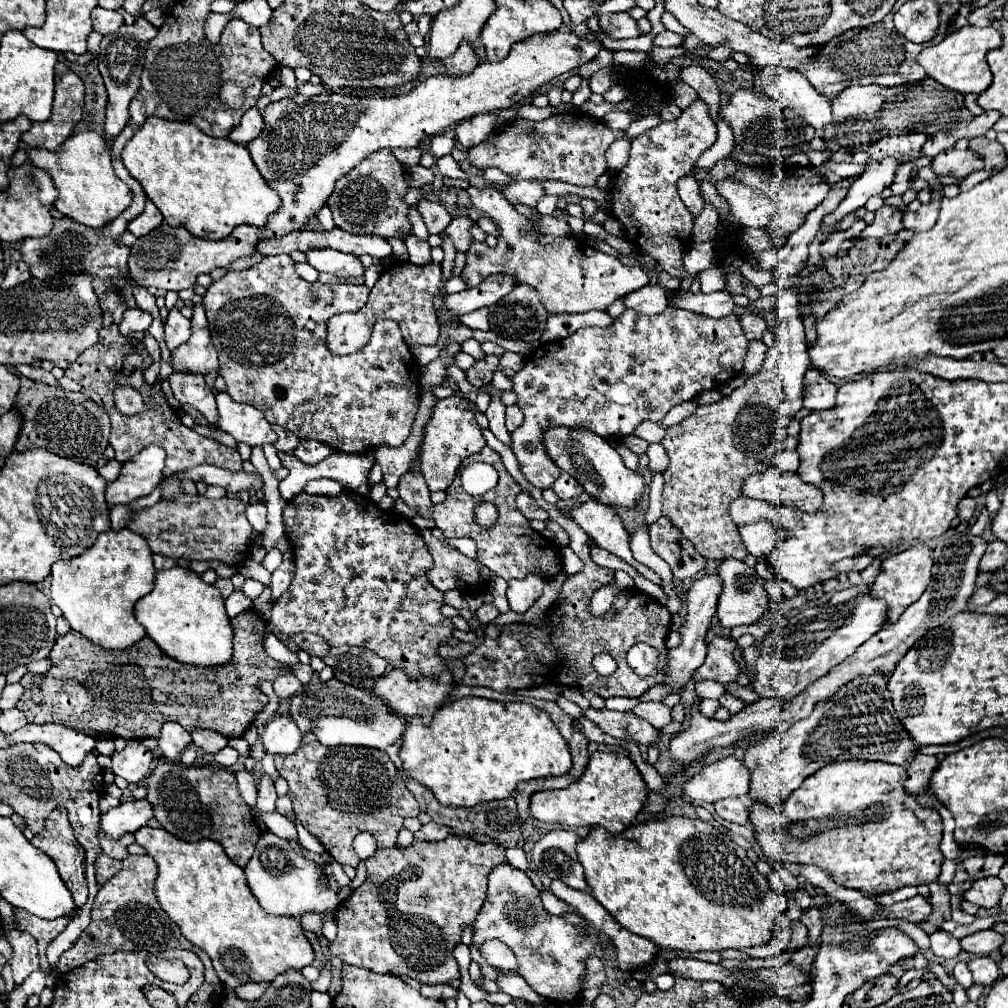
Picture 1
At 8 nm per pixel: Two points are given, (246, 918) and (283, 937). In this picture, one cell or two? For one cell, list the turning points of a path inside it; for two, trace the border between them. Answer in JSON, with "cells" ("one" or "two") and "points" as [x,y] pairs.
{"cells":"one","points":[[283,934]]}

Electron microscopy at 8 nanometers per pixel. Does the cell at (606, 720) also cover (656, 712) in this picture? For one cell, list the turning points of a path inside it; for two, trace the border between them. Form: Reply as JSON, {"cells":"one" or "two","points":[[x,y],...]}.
{"cells":"two","points":[[633,712],[636,715],[638,715],[638,717],[641,717],[643,720],[649,721],[656,729],[660,730]]}

